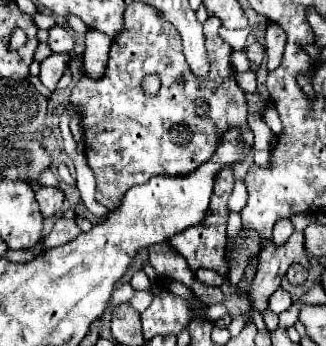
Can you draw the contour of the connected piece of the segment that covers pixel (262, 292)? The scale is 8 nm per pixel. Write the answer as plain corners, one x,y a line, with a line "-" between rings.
295,232
290,236
290,241
282,247
276,247
272,241
264,247
264,253
260,253
260,263
256,277
248,289
248,301
250,307
258,313
264,313
268,309
270,295
280,287
282,277
286,275
288,267
298,261
306,270
310,270
310,262
304,253
304,235

